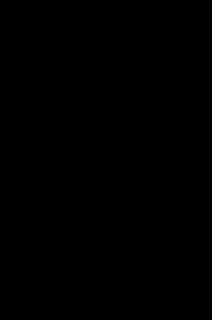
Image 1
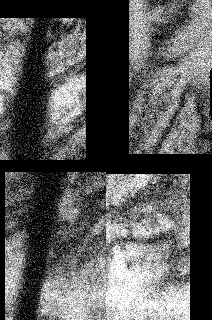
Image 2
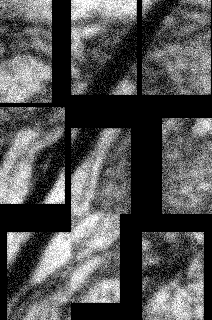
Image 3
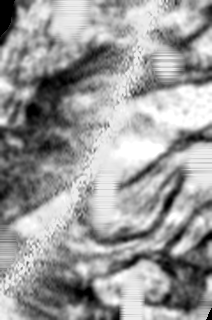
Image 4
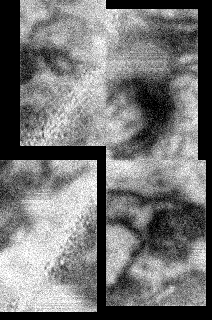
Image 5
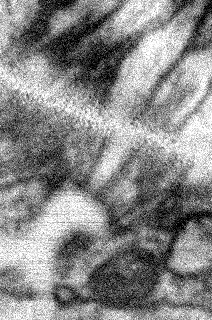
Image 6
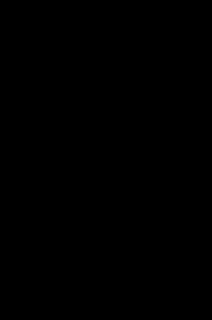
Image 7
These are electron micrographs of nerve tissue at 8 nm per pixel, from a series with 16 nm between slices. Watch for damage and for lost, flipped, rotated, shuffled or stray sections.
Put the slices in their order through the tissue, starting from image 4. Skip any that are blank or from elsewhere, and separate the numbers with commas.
4, 3, 5, 6, 2

